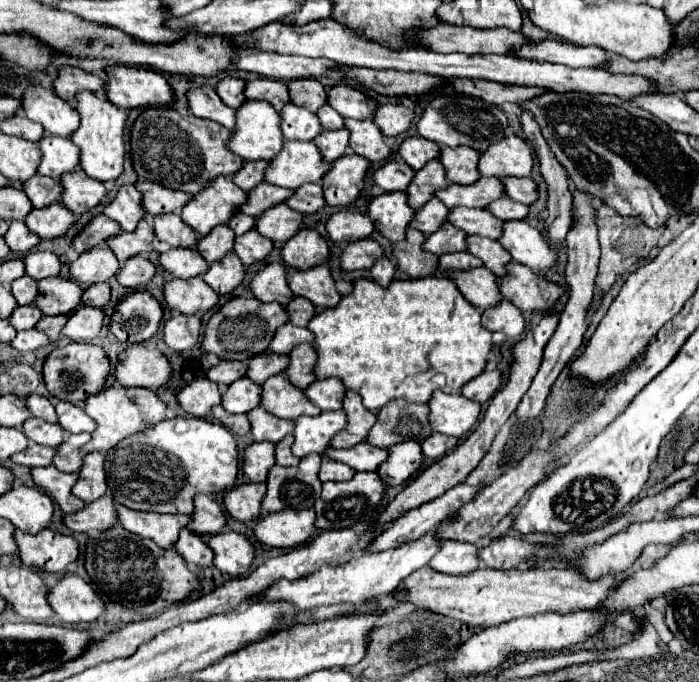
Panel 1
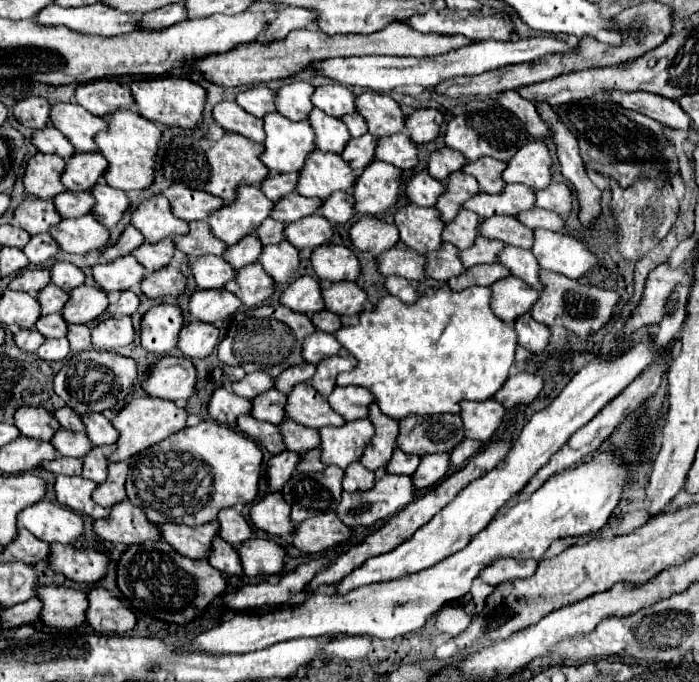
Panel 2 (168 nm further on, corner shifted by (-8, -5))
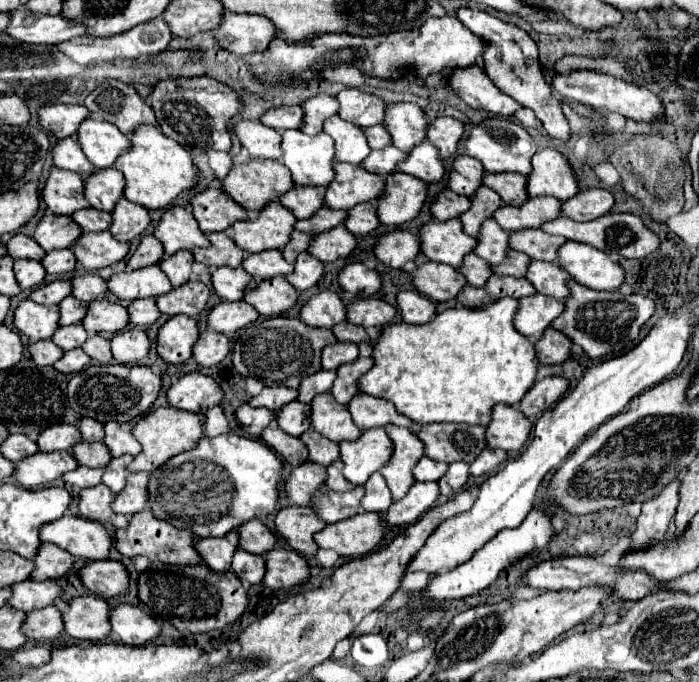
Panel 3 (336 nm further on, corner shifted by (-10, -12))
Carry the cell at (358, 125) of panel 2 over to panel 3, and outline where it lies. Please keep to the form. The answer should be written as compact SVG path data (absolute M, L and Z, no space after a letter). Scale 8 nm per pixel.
M376 124L376 126L368 126L368 128L362 128L366 140L368 140L368 146L372 150L378 150L378 148L384 148L390 144L390 134L386 132L386 128L382 124Z

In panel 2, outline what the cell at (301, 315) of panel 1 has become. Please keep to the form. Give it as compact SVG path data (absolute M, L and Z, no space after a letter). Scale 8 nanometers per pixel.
M332 311L314 313L314 315L312 315L312 321L314 321L316 329L326 331L326 333L336 333L336 329L340 329L340 327L342 327L340 315L336 315L336 313L332 313Z

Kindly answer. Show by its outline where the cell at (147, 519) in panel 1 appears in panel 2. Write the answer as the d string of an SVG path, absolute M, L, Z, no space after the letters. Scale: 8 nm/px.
M210 521L206 525L180 525L180 523L164 523L158 525L162 537L184 557L204 559L212 549L214 537L218 537L218 521Z

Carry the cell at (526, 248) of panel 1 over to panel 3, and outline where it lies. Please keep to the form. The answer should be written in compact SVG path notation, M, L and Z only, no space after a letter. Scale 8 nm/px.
M564 242L558 248L558 266L564 268L572 280L576 280L578 284L586 286L586 288L594 288L594 290L616 290L622 280L624 280L624 270L620 268L618 262L614 262L606 252L594 248L594 246L586 246L582 242Z

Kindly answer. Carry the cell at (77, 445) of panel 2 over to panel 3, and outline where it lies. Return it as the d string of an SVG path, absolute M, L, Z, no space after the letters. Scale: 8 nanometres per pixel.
M78 442L70 450L74 460L88 468L104 468L112 458L104 442Z

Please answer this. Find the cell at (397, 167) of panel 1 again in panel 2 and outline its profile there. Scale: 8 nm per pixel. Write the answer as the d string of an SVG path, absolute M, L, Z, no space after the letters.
M416 173L406 185L406 195L420 207L434 207L444 189L446 185L442 181L436 181L428 173Z

